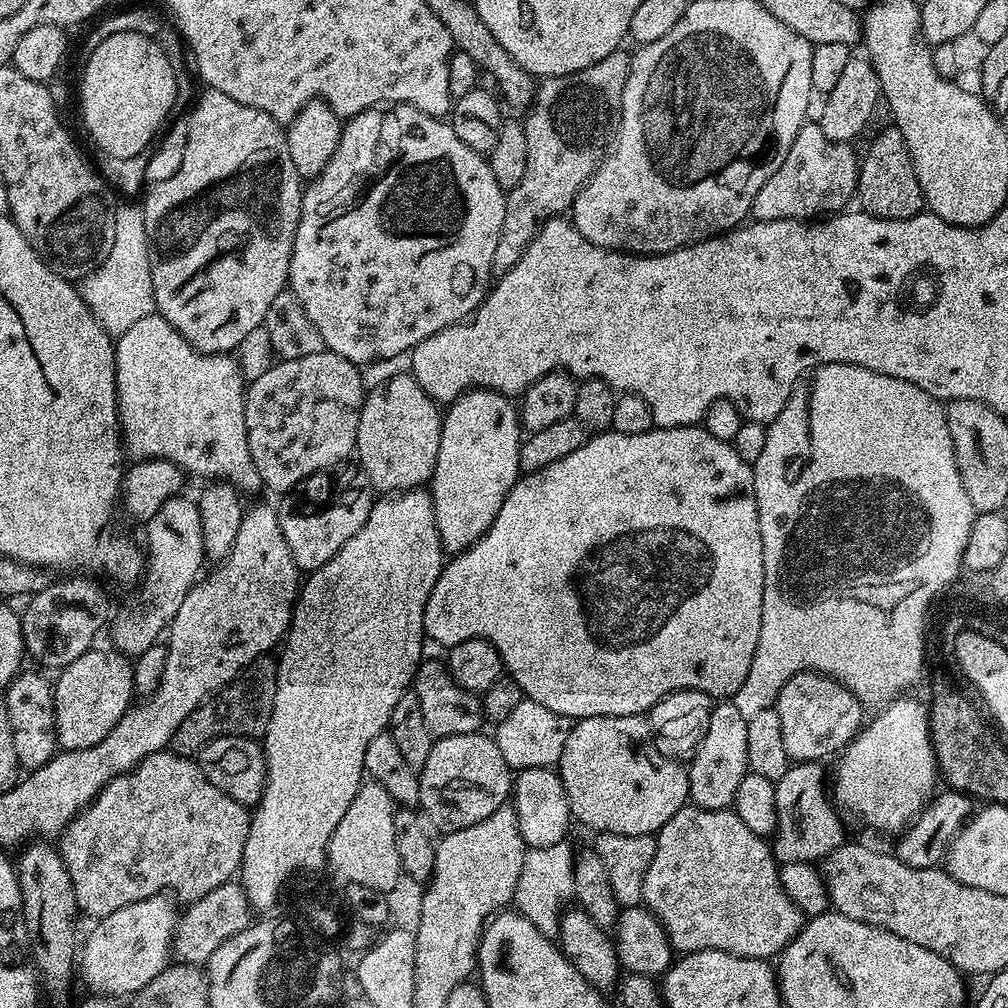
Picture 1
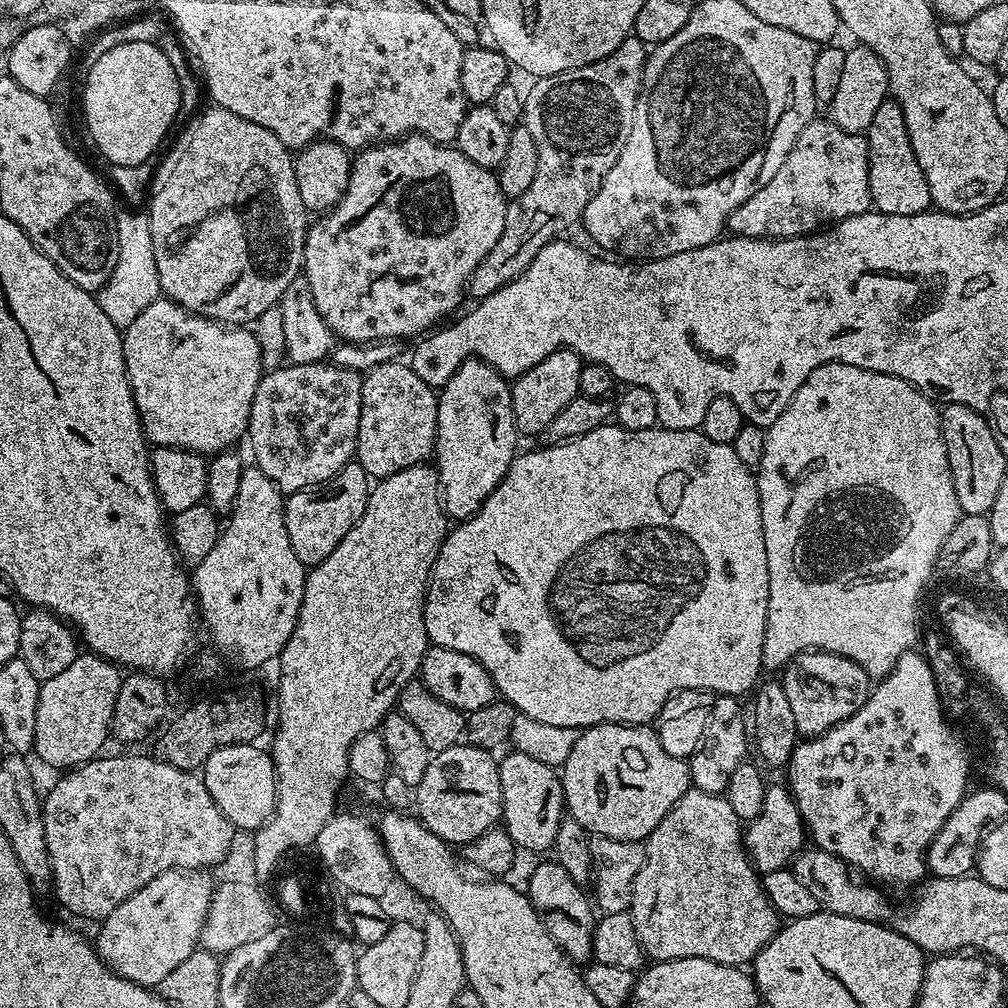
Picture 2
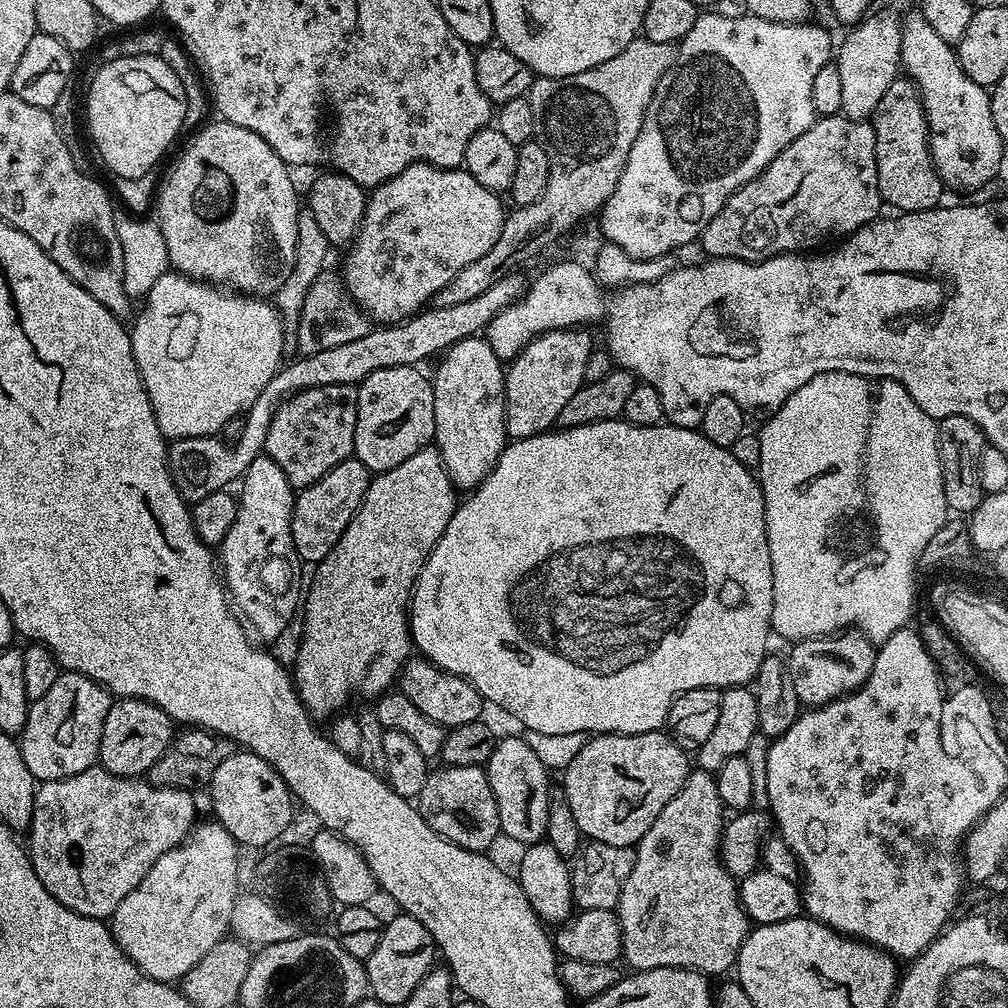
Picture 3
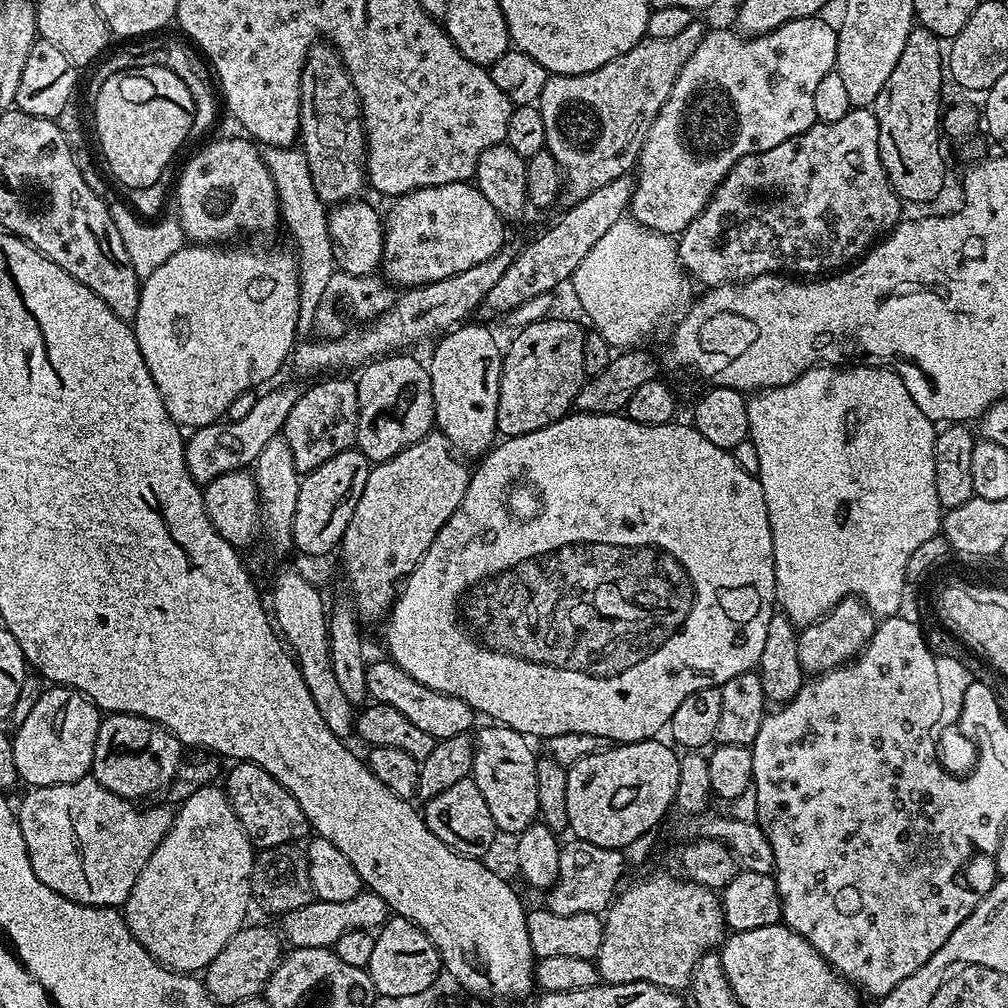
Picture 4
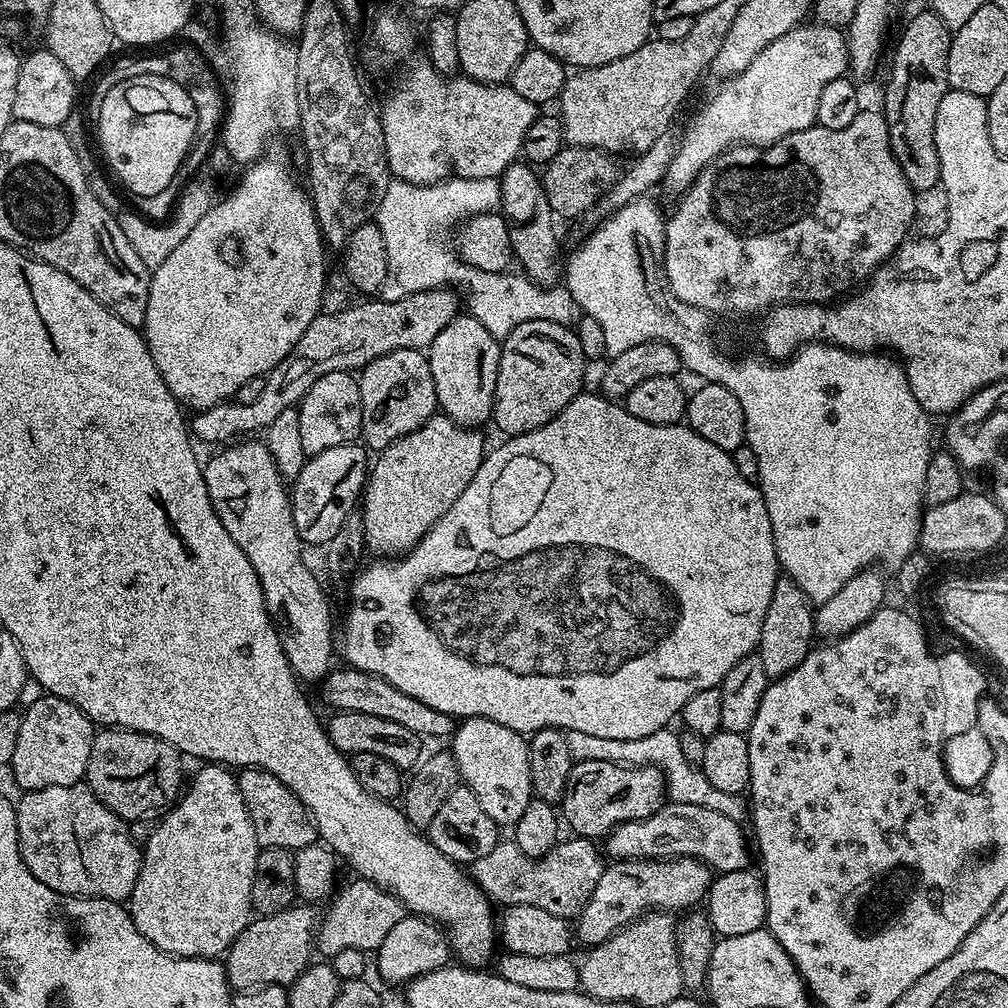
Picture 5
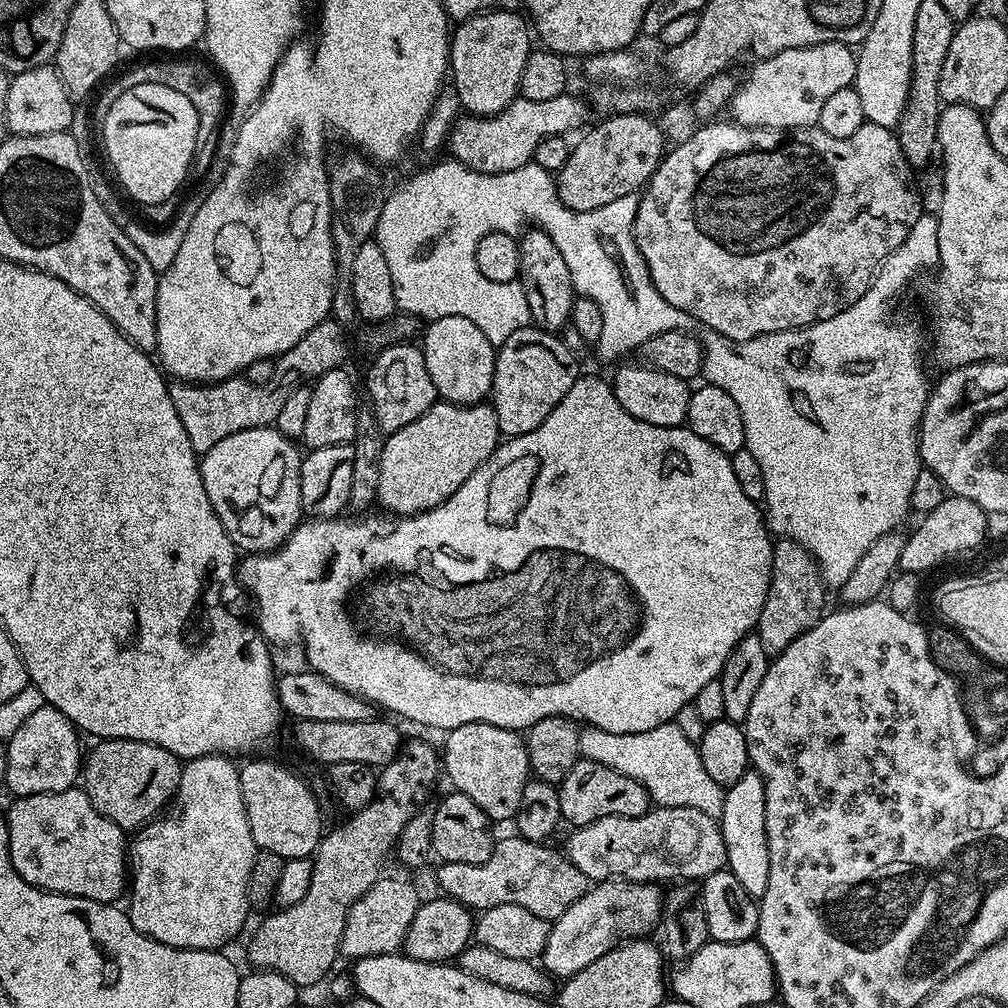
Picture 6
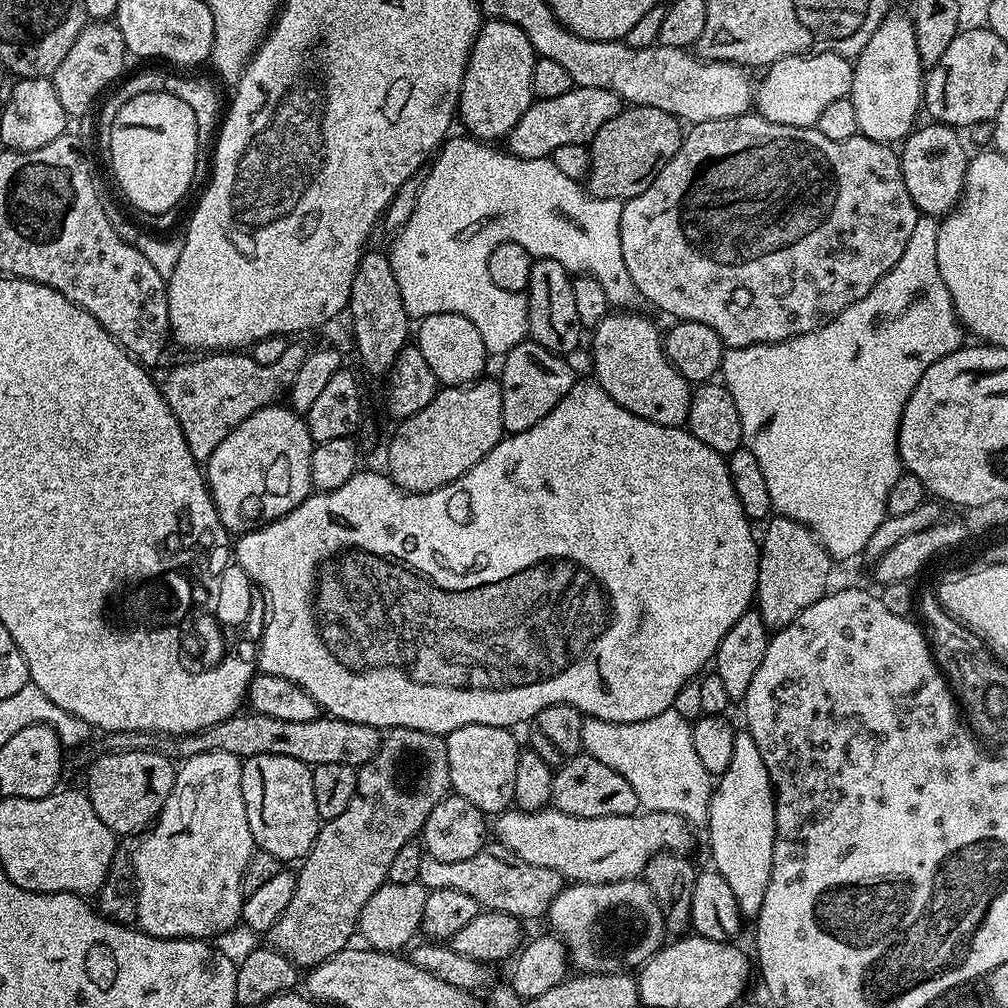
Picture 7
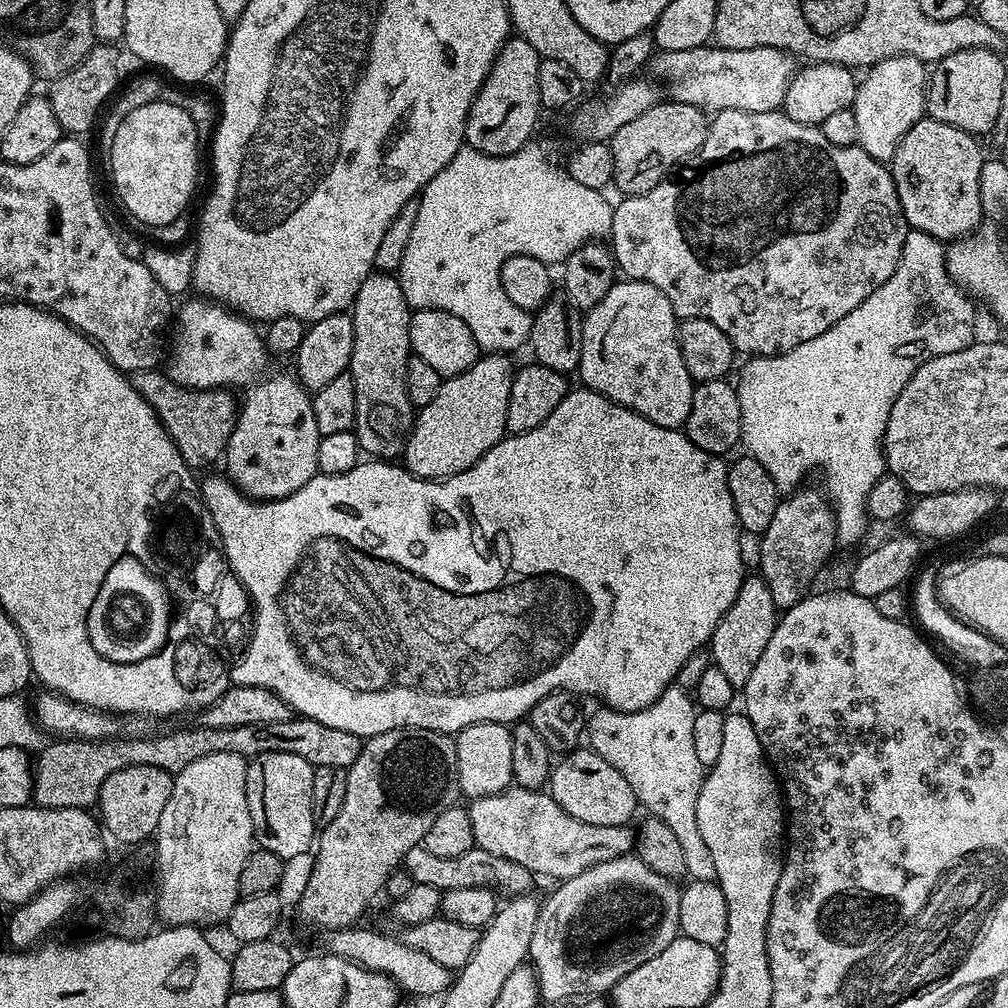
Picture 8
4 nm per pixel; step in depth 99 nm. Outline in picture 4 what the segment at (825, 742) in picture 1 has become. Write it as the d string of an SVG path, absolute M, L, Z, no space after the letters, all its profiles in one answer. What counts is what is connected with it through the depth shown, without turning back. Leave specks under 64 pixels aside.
M847 596L841 604L835 604L821 620L805 624L799 629L796 637L798 662L808 674L829 672L842 664L847 664L849 660L856 659L870 642L877 623L877 617L872 615L864 601L857 600L855 596Z

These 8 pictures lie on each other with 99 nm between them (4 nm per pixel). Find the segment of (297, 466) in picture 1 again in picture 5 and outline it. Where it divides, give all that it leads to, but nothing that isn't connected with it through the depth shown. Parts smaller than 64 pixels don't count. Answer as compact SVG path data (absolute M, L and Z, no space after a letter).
M331 372L300 399L298 405L298 427L302 433L302 450L305 457L322 454L330 446L342 446L361 439L362 402L360 401L360 381L352 372Z

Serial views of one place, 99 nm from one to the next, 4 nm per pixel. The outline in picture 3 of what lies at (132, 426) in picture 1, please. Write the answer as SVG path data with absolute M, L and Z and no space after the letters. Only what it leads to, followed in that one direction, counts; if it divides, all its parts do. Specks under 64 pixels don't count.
M169 270L162 274L162 278L158 278L158 282L154 282L154 286L148 291L147 296L143 297L142 304L144 304L144 309L141 312L139 309L134 316L136 325L131 325L130 328L132 353L134 354L134 362L140 371L142 382L146 386L146 394L154 406L154 418L158 418L158 426L164 437L169 441L220 434L230 418L247 413L250 405L258 398L258 394L262 394L262 390L266 390L266 382L270 382L270 378L274 378L274 374L280 371L282 367L282 361L285 359L283 356L286 329L282 326L275 303L269 302L267 299L237 294L227 287L213 286L202 280L194 280L191 276L183 276L178 271Z

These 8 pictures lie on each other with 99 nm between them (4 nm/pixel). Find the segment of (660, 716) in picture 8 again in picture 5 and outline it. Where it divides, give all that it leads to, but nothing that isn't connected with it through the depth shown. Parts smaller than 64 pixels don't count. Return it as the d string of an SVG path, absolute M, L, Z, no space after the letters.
M671 727L658 730L654 734L646 734L646 738L623 740L622 738L597 738L595 734L582 734L582 730L574 730L566 735L566 746L570 746L570 754L576 762L614 762L625 766L647 766L656 768L664 775L666 796L673 804L689 804L690 806L706 806L706 810L714 810L717 814L726 814L726 818L743 821L749 815L750 804L743 795L735 796L717 790L706 778L699 767L686 762L682 754L679 735Z

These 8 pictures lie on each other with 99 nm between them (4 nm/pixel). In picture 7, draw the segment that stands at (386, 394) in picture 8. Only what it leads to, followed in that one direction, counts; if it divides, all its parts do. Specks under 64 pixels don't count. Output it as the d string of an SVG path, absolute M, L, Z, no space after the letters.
M365 251L360 259L358 270L354 274L354 286L348 299L347 315L352 315L352 336L356 339L356 352L364 363L364 368L372 376L387 377L399 352L405 348L410 340L410 317L408 311L402 306L402 294L398 294L398 281L394 278L394 270L390 266L387 255L382 251Z

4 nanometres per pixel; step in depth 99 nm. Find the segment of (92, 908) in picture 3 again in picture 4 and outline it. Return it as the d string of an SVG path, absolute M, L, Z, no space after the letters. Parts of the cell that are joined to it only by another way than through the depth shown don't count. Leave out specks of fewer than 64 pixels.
M91 774L82 777L78 782L42 786L41 788L29 787L27 791L28 793L20 800L20 808L18 804L18 819L22 830L22 838L26 842L26 850L30 854L30 866L34 866L34 874L38 874L38 878L46 886L50 886L50 890L62 894L66 899L72 900L76 904L89 904L95 908L115 909L124 905L128 901L130 890L134 890L134 882L138 882L138 878L142 874L142 866L146 866L150 854L154 854L154 850L158 850L158 842L162 842L162 838L166 838L174 819L173 809L168 806L163 806L164 808L140 808L144 806L137 806L133 801L106 790L106 786L98 783Z

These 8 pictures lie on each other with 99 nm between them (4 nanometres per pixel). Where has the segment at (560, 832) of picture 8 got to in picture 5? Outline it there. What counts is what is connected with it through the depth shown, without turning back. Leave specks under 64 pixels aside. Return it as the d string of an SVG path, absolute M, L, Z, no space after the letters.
M665 803L664 807L645 820L619 824L606 837L607 855L617 860L677 860L685 856L701 860L713 873L742 872L749 867L750 840L744 837L741 821L706 810L706 806Z

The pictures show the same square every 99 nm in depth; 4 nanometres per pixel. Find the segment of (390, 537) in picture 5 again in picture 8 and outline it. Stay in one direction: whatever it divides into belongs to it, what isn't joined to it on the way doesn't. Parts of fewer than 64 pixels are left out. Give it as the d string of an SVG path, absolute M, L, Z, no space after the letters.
M484 354L467 372L447 377L438 394L415 413L402 453L403 467L424 480L446 480L474 466L506 435L506 410L512 389L513 357Z

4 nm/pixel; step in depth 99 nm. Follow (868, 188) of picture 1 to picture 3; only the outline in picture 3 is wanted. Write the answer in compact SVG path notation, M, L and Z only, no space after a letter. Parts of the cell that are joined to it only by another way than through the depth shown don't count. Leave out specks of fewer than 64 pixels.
M898 78L890 82L876 113L870 118L876 139L876 169L881 201L897 213L930 212L946 195L943 180L932 161L928 145L928 123L920 101L920 91L914 81Z

